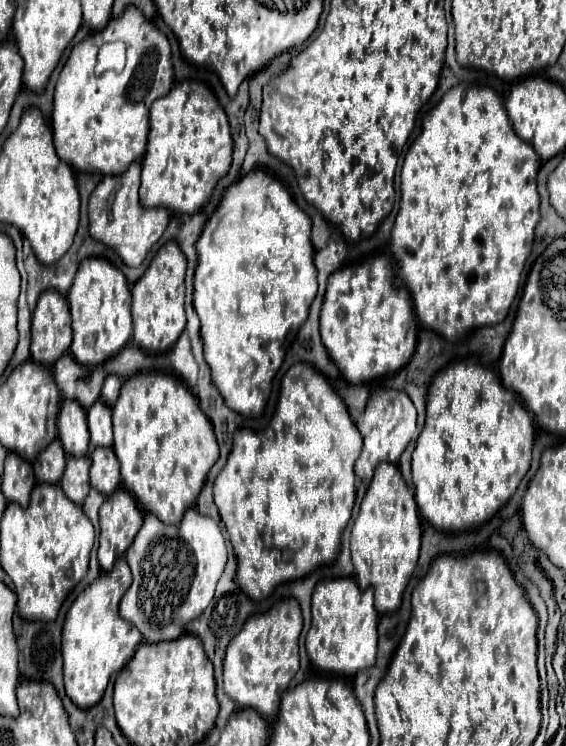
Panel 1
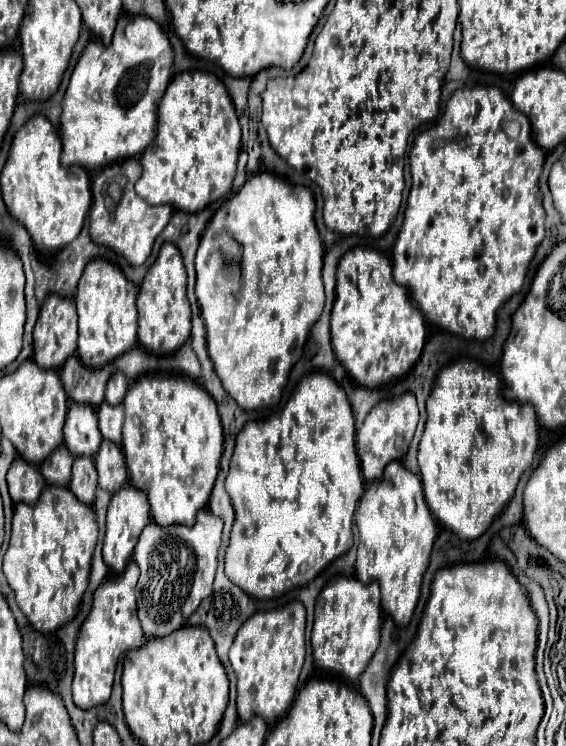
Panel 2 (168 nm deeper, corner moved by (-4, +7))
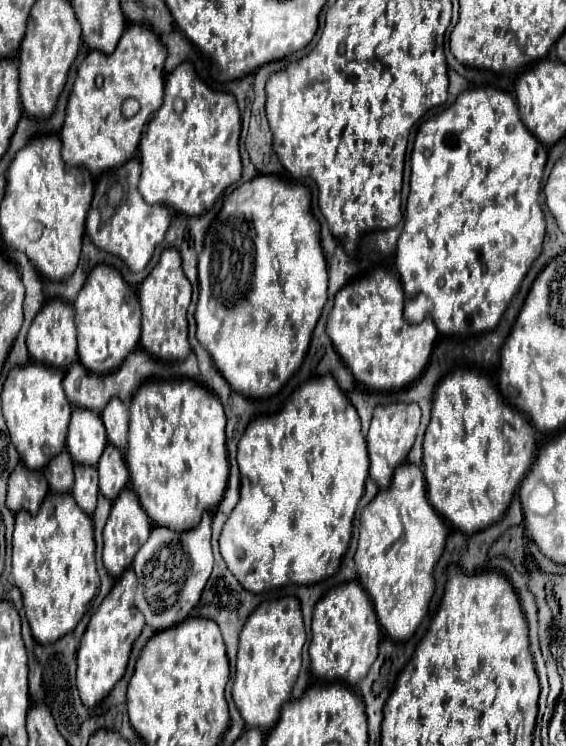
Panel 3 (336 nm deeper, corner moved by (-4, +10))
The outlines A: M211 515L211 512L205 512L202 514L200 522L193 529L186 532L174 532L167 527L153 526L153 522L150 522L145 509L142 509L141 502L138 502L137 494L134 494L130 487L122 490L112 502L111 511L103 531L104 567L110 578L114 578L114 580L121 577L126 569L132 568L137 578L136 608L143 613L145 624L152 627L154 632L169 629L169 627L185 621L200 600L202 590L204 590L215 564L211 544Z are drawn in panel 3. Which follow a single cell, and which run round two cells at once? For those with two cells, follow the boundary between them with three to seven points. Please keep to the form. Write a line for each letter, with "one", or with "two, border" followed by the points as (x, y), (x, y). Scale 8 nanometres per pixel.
A: two, border (153, 526), (145, 542), (133, 556), (131, 567)

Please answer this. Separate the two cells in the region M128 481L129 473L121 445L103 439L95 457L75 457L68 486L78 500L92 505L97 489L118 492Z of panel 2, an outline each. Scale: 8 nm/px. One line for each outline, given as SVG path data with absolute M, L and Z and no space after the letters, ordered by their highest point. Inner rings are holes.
M102 440L100 449L94 457L99 489L108 492L118 492L129 481L126 461L121 445L110 440Z
M75 457L69 482L70 491L84 504L92 505L97 496L98 482L94 457Z

